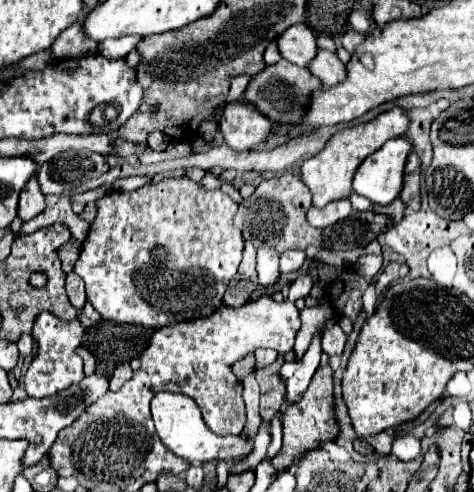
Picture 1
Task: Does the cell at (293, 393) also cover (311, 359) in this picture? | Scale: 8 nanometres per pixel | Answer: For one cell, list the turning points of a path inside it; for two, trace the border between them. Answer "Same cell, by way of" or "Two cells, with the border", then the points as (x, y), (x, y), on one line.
Same cell, by way of (300, 386)

